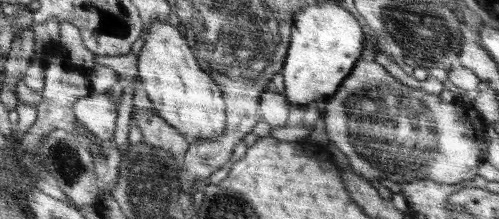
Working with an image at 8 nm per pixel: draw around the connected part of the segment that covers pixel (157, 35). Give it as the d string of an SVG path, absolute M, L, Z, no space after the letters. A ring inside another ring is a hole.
M154 21L146 33L146 43L138 55L138 79L154 80L156 84L142 86L150 96L150 101L156 98L166 100L166 104L154 104L155 113L163 118L170 126L174 127L182 136L186 136L188 141L212 140L220 136L225 131L226 111L223 100L223 93L220 87L206 74L197 63L196 57L192 54L192 49L188 46L185 36L182 36L177 28L171 26L169 22L160 23Z

